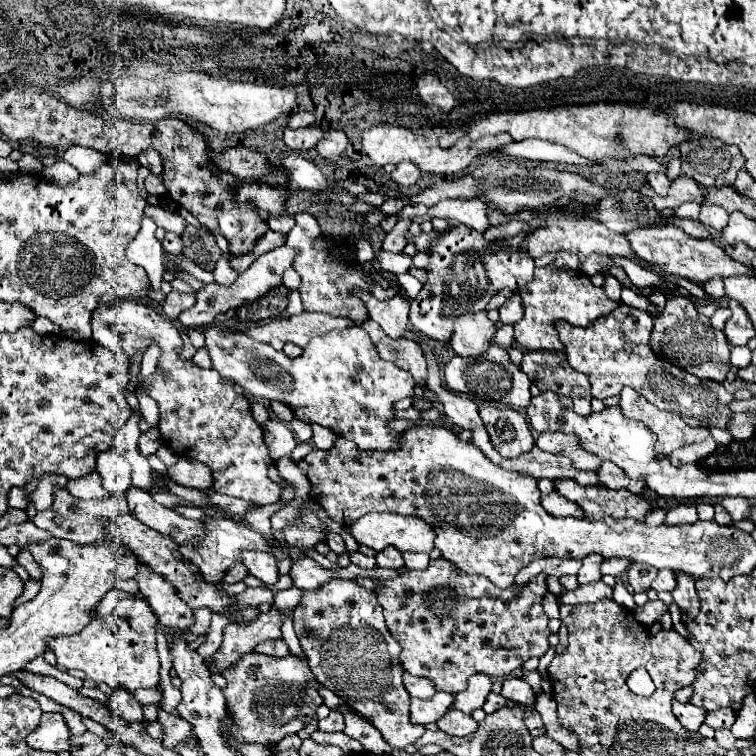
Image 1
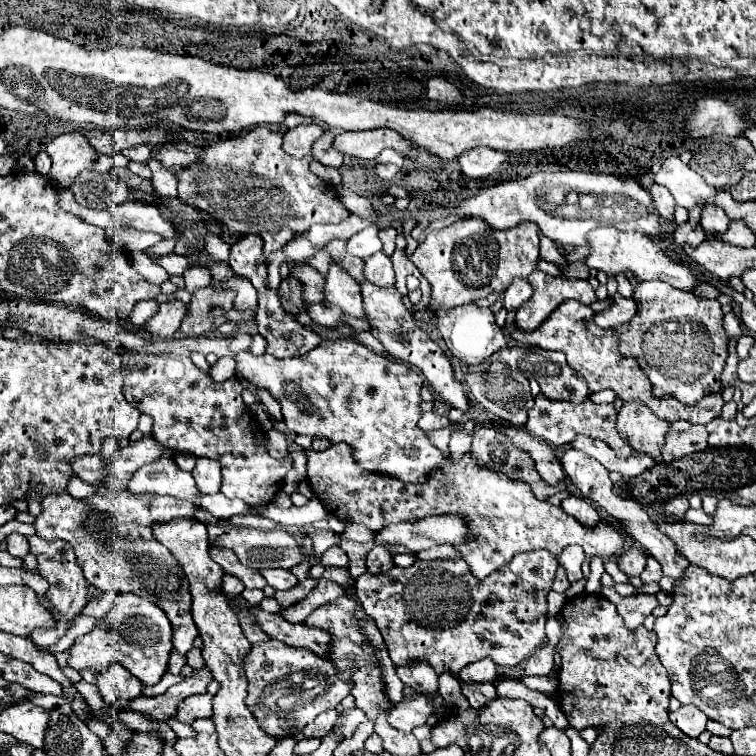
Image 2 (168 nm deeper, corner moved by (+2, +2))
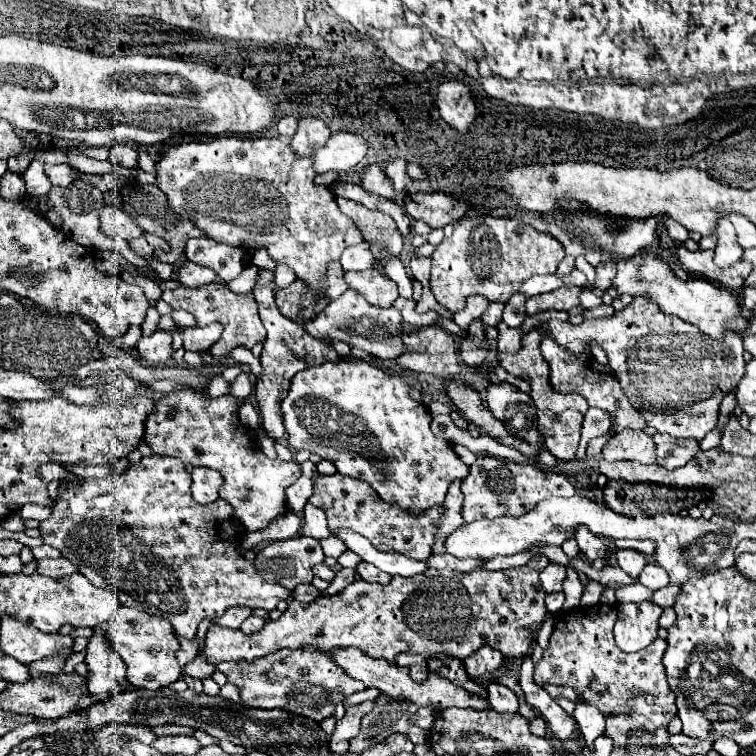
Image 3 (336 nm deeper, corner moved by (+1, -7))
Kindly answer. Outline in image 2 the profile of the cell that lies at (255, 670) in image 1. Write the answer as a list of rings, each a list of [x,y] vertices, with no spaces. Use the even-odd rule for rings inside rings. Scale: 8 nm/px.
[[[268,639],[264,643],[256,643],[244,659],[244,671],[248,677],[248,697],[246,697],[248,709],[254,713],[256,721],[266,729],[266,733],[270,733],[272,737],[280,737],[280,739],[286,737],[290,731],[304,729],[322,711],[334,709],[352,689],[352,683],[342,681],[336,675],[336,667],[332,665],[332,661],[318,657],[310,649],[290,647],[278,639]],[[294,673],[296,673],[296,681],[290,679],[290,677],[294,677]],[[284,679],[290,679],[290,685],[284,691],[282,689],[276,691],[278,699],[276,701],[264,699],[264,695],[262,695],[264,689],[274,687],[278,681],[284,681]],[[294,689],[300,689],[300,697],[294,695]],[[284,721],[296,721],[296,727],[282,729],[280,725]]]

